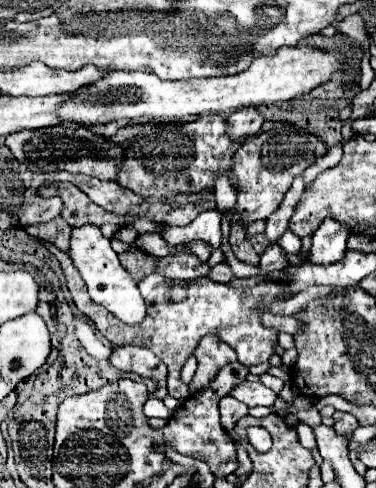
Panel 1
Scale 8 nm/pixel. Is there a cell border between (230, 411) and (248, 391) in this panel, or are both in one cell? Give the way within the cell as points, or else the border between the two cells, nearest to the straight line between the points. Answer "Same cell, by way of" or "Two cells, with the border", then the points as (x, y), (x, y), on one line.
Two cells, with the border (230, 395), (233, 398), (239, 400), (240, 403), (243, 402), (243, 404), (246, 404), (249, 408)

